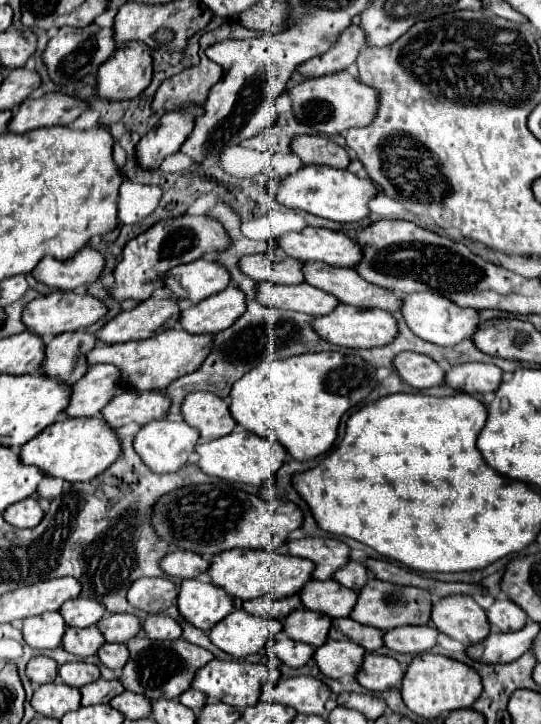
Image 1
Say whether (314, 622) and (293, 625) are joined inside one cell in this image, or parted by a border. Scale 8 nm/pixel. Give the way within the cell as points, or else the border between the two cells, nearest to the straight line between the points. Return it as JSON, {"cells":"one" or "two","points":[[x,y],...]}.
{"cells":"one","points":[[302,628]]}

